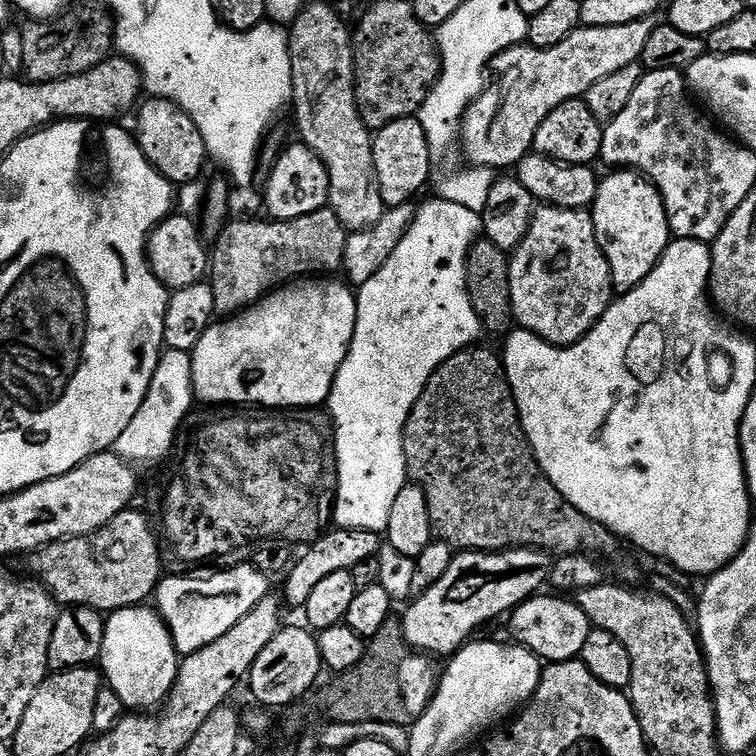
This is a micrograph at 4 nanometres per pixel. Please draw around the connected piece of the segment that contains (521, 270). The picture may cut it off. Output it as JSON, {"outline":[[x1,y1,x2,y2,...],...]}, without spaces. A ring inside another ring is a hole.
{"outline":[[540,206,536,209,536,215,532,218,532,224,528,227,528,231,523,233,522,239,524,240,521,242,520,245,516,248,516,256,514,252,514,259,510,263,510,298,512,299,512,314,515,320,515,323,519,325,521,329,525,332,532,332,535,336,540,336,544,340,548,341,550,344,559,344,561,346,567,346,570,344,576,343,576,341,581,340,583,336,585,336,589,330,595,326,597,320,601,320,604,316,604,312,608,307,612,304,614,299,614,289,612,287,612,275,610,274,610,262,606,258,606,254,601,250,598,246,598,238,596,237,596,231,594,230,594,222,592,221,592,213,588,210,581,210,581,209,568,209,568,208,560,208,555,206]]}

